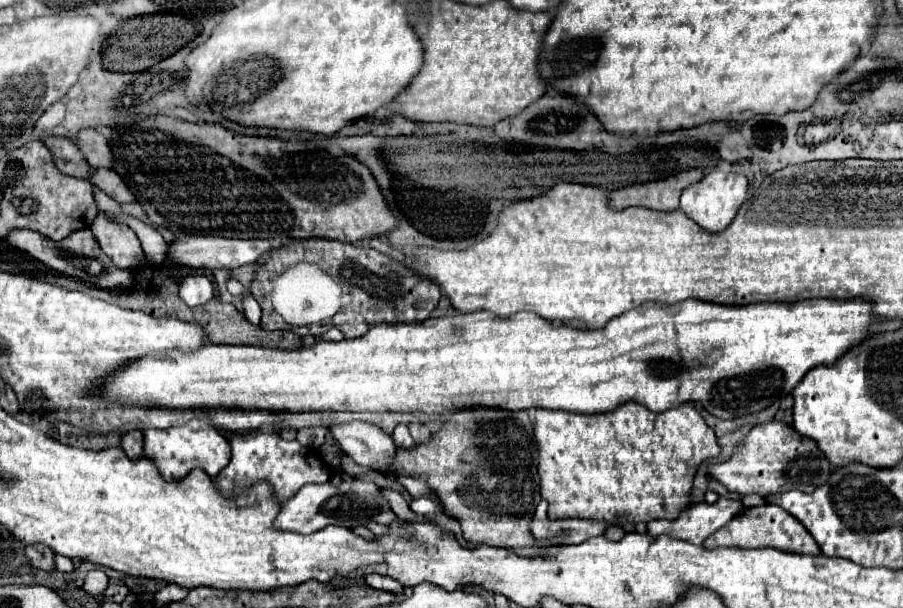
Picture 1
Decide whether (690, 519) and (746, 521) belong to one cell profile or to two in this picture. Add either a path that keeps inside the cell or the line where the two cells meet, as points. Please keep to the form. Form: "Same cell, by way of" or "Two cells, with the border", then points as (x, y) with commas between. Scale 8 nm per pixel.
Two cells, with the border (703, 546), (705, 540), (712, 533), (721, 529), (728, 521), (736, 517), (738, 513), (741, 513), (743, 509)

